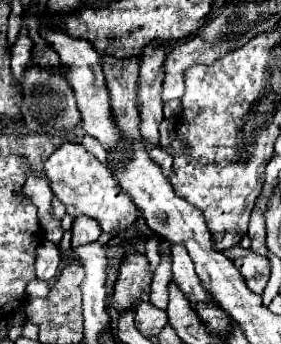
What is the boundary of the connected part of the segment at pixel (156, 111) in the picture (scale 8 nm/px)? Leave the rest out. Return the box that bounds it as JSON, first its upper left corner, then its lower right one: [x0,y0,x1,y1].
[138,47,166,145]

